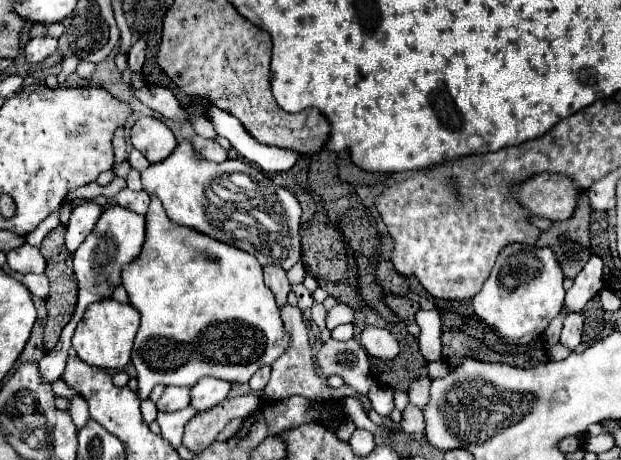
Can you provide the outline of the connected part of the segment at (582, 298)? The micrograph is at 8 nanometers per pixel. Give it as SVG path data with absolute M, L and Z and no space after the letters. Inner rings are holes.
M591 254L583 270L577 274L575 284L571 290L567 290L563 308L569 308L573 312L583 312L585 304L603 288L603 260L597 254Z

